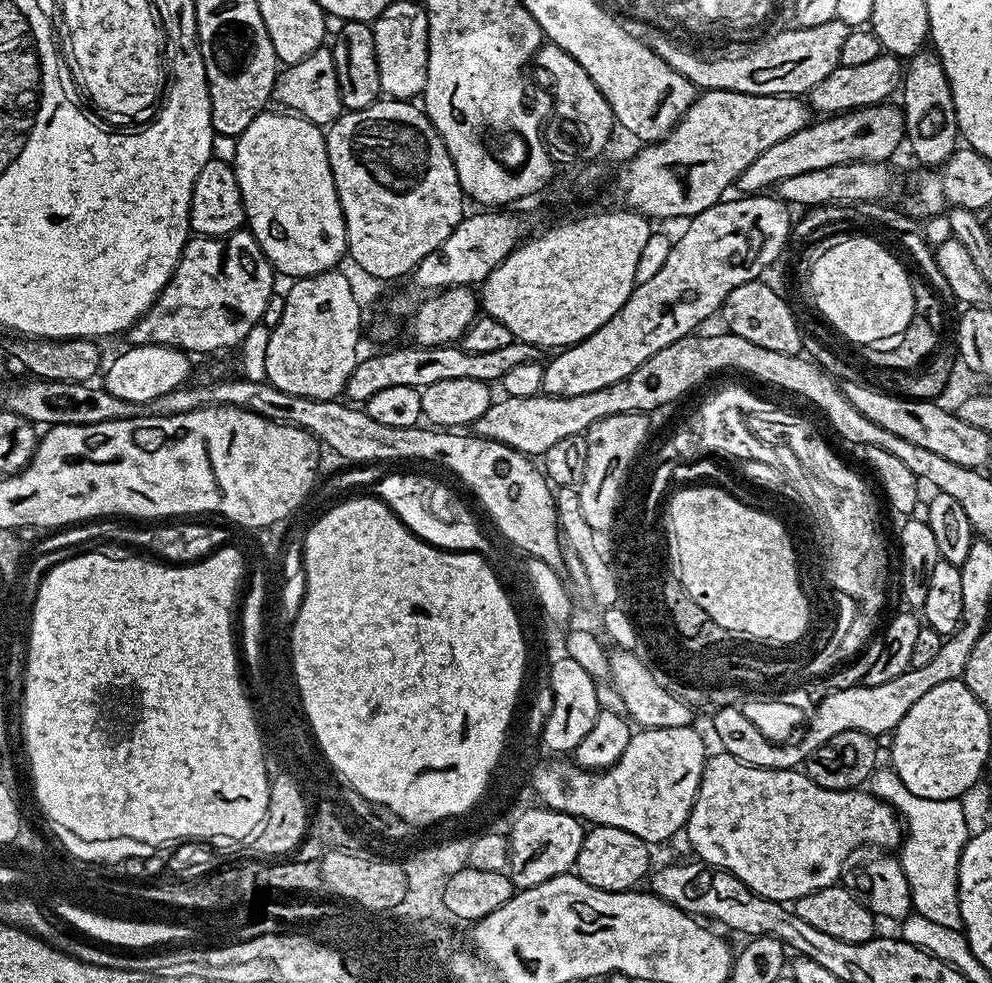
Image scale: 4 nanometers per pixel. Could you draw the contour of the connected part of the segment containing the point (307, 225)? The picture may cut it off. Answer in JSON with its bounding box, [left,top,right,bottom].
[234,110,348,278]

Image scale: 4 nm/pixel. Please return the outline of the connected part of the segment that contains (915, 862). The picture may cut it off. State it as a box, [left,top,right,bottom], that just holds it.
[868,767,969,929]

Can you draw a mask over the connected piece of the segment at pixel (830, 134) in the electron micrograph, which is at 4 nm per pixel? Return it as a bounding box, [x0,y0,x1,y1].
[735,102,905,194]

